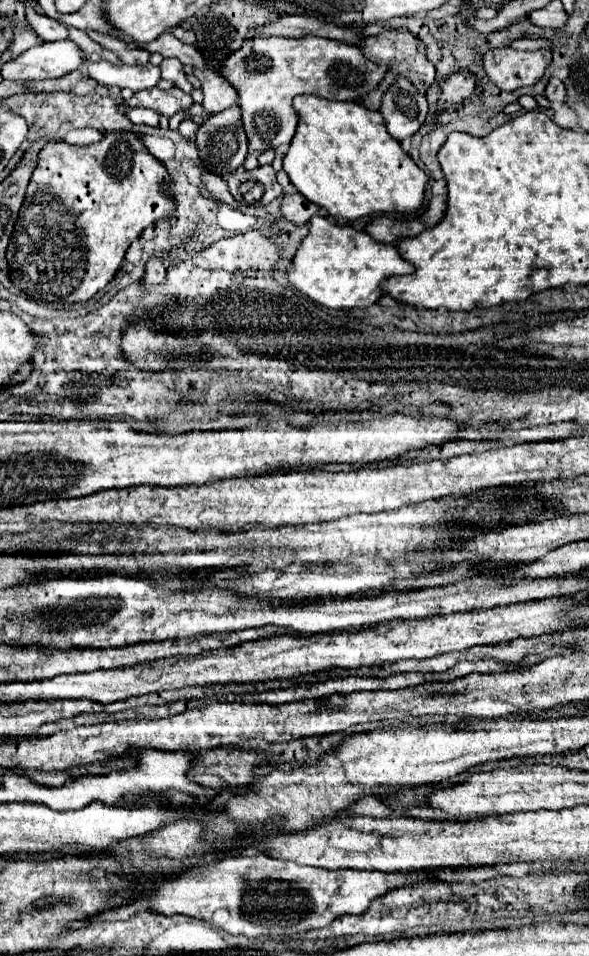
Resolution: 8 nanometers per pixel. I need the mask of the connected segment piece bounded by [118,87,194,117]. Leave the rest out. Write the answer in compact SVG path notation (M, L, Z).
M154 87L154 89L134 93L124 105L118 105L118 111L124 113L124 107L146 107L146 109L154 109L160 115L172 117L178 111L188 111L192 103L194 103L192 97L178 87L172 87L168 91Z

